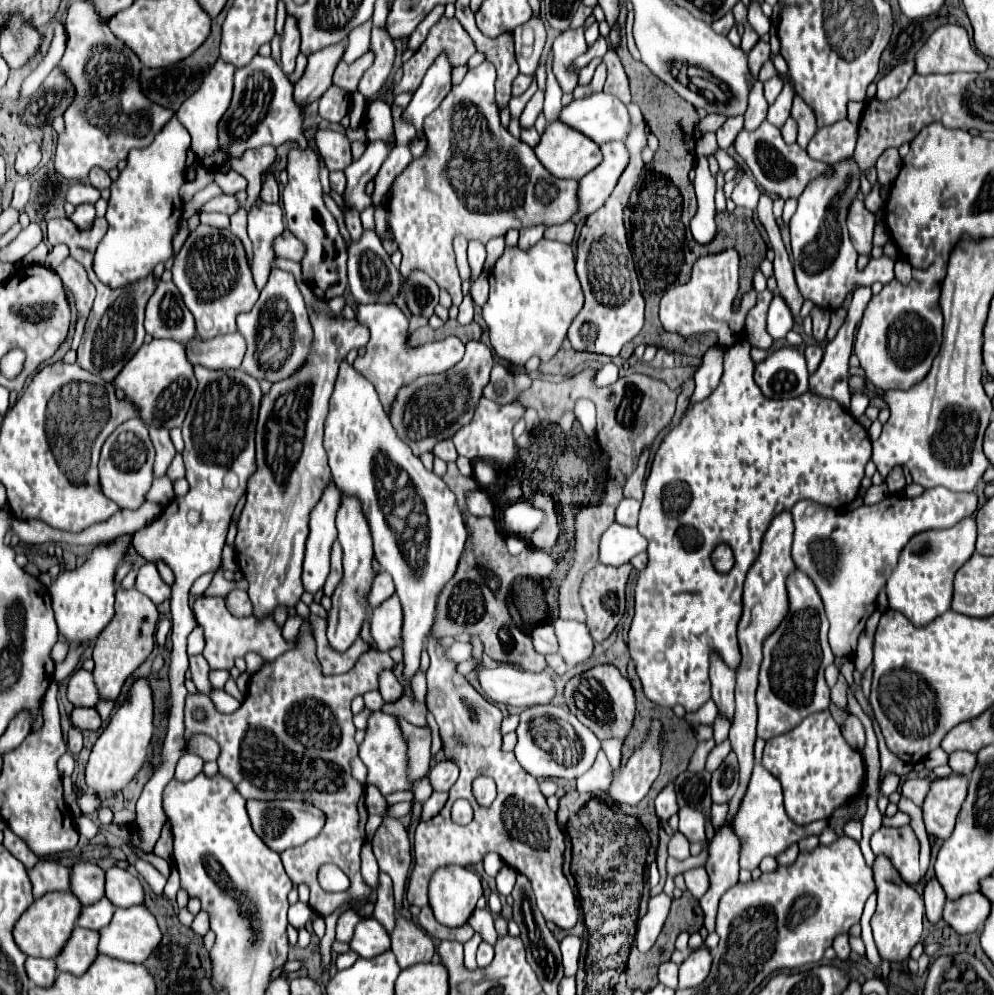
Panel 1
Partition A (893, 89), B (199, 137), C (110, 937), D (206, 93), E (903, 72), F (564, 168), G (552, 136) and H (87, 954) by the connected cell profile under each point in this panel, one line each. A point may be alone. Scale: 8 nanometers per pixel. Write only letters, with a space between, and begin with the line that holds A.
A E
B D
C
F G
H

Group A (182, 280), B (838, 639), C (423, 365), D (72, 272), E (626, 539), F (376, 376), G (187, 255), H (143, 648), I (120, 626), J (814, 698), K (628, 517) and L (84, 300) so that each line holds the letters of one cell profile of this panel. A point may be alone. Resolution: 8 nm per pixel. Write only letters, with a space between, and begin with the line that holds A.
A G
B
C F
D L
E
H I
J
K

